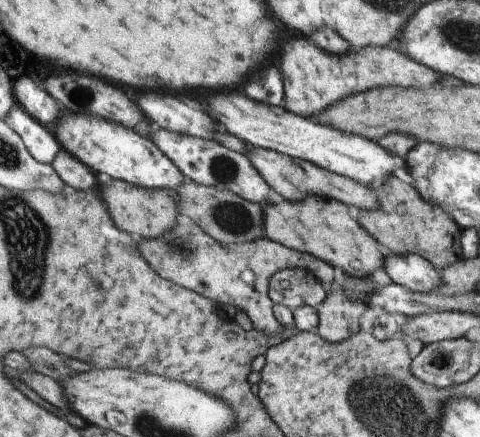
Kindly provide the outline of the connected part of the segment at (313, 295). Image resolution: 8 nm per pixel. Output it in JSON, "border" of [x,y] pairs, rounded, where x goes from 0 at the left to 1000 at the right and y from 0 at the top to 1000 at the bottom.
{"border":[[[588,613],[560,636],[558,677],[569,696],[588,696],[610,712],[627,700],[654,703],[675,686],[671,645],[650,638],[625,613]]]}

